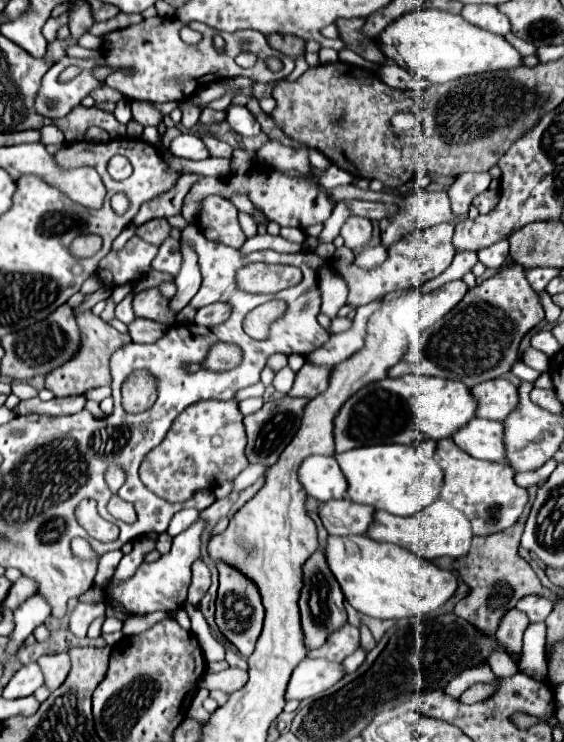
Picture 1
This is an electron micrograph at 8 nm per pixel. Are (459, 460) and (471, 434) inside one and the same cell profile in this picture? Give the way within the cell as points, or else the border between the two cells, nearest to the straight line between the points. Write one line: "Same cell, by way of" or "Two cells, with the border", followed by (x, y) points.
Two cells, with the border (452, 438), (460, 449), (463, 449), (468, 455), (472, 455), (476, 459), (509, 465)

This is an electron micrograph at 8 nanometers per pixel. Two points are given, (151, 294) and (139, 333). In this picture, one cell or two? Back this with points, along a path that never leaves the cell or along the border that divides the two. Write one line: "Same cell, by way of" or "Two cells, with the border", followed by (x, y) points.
Two cells, with the border (137, 318), (151, 319), (152, 321), (158, 321), (158, 323), (166, 324)

